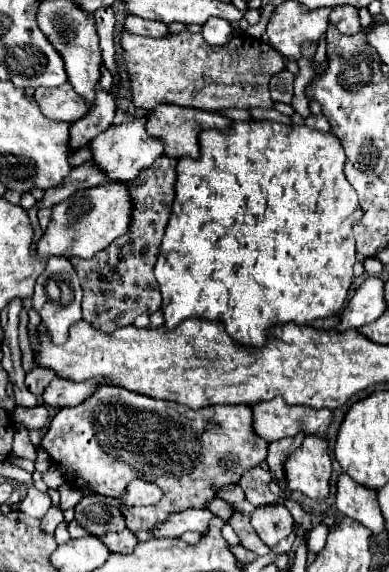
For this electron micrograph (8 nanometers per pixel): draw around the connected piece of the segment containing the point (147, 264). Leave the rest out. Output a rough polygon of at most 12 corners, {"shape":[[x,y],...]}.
{"shape":[[175,158],[131,182],[131,228],[89,260],[69,258],[83,320],[113,332],[161,308],[153,266]]}

